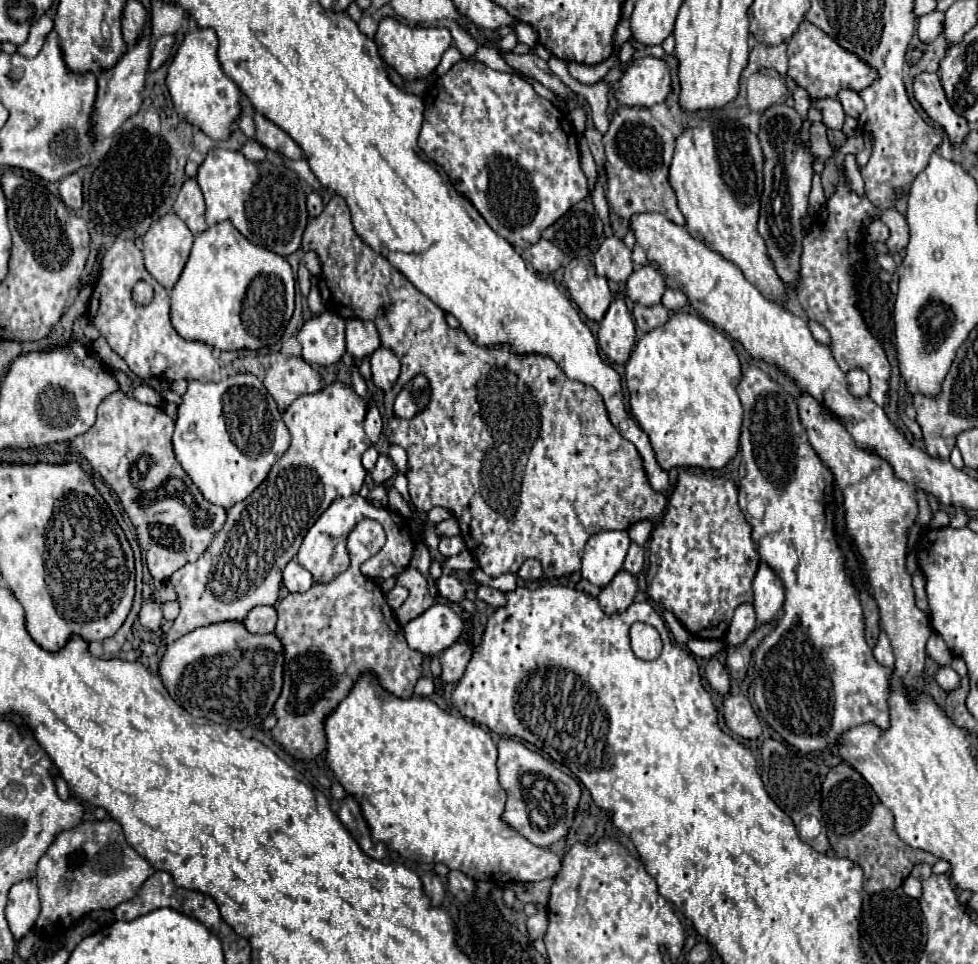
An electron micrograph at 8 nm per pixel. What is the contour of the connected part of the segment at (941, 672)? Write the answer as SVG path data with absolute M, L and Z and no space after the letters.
M941 666L939 670L937 670L937 674L935 674L935 682L943 688L943 690L953 690L953 688L957 688L959 686L959 676L957 676L957 672L953 670L953 668L949 668L949 666Z

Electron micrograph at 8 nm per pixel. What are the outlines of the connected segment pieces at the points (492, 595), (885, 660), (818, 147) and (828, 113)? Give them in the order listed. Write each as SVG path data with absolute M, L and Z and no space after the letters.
M479 586L479 588L477 588L477 598L483 600L483 602L487 602L487 604L491 604L491 606L495 606L495 608L505 606L505 596L503 596L503 592L499 592L499 590L495 590L495 588L489 588L489 586Z
M881 630L879 638L877 638L877 644L875 644L875 648L873 648L873 656L875 656L875 660L877 660L879 664L883 664L883 666L887 666L887 668L893 668L895 658L893 658L891 642L889 642L889 638L887 638L887 634L885 634L883 630Z
M821 122L811 124L811 146L809 146L809 150L815 158L829 158L833 154L833 148L831 148L827 134L825 134L825 126Z
M835 98L813 100L811 106L821 110L821 114L825 116L825 126L827 128L839 128L839 126L843 126L843 116L845 116L843 114L843 106Z

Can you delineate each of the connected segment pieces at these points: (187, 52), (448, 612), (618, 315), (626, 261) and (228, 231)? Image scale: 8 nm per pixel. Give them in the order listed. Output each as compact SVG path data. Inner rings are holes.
M197 28L185 34L183 44L179 46L165 80L175 112L179 118L203 130L213 140L225 140L229 136L229 124L237 120L239 106L239 88L223 72L217 60L217 34L211 28Z
M433 604L427 612L423 612L421 616L417 616L415 620L411 620L409 624L403 626L403 634L405 634L405 640L411 646L411 650L419 650L423 656L441 654L443 650L447 650L449 646L453 646L457 642L461 632L463 632L461 618L445 604Z
M621 292L615 294L615 300L611 302L605 318L601 320L597 342L603 354L613 364L625 364L629 360L629 354L635 346L635 322L623 302Z
M609 236L597 248L593 256L597 274L603 274L611 282L625 282L633 272L631 250L617 236Z
M231 222L201 232L185 270L171 290L171 322L185 340L199 340L219 350L259 350L275 344L293 314L293 272L289 262L251 244Z

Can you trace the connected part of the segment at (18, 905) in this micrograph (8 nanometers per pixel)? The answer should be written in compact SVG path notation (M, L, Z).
M23 880L11 886L5 916L15 940L21 940L39 916L39 892L33 880Z

